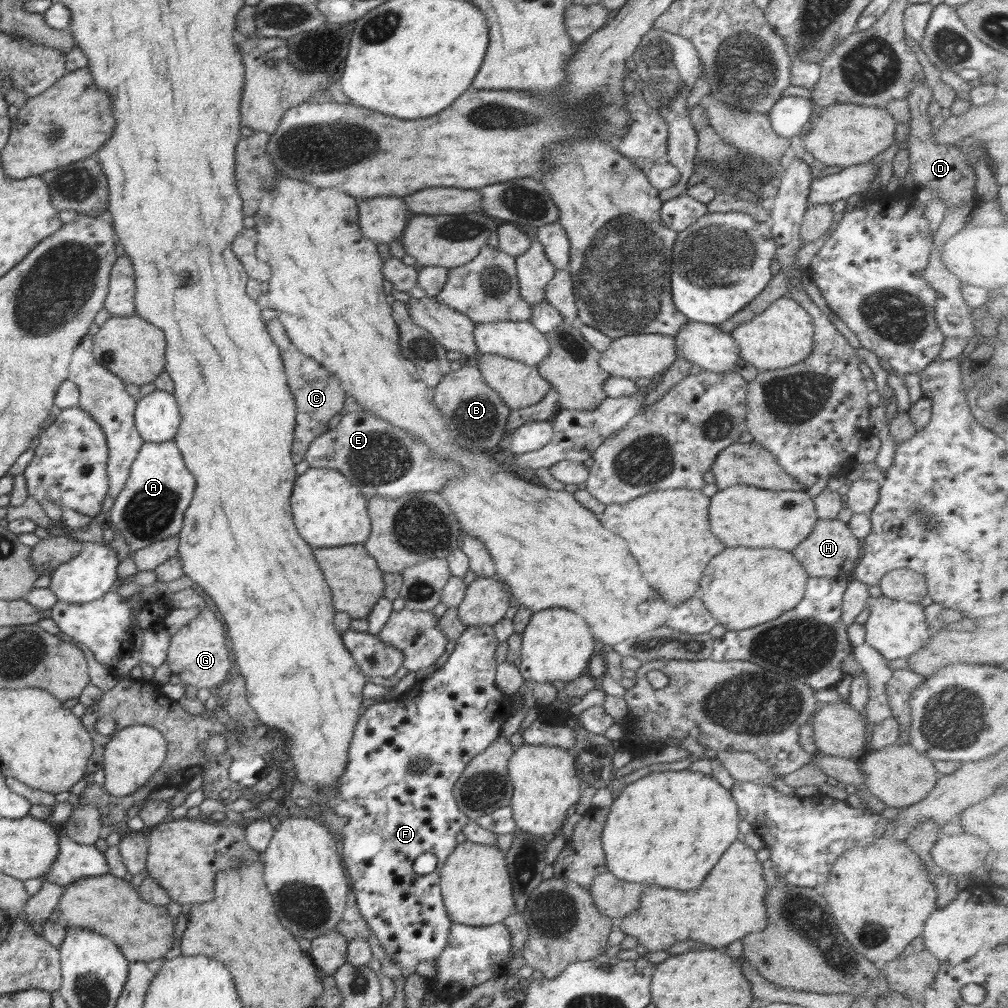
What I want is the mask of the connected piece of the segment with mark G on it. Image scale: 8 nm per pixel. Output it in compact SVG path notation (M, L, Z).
M212 605L199 607L197 617L183 625L180 630L171 636L167 659L165 663L173 674L180 676L182 683L191 684L196 688L208 688L215 691L228 676L232 664L228 658L228 646L224 635L224 624Z

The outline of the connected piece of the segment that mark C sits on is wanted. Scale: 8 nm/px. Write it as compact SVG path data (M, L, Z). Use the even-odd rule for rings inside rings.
M276 317L267 322L267 331L270 333L274 344L279 348L287 384L295 400L296 429L291 447L291 457L294 464L298 464L304 460L304 455L313 441L329 430L328 422L330 422L330 419L347 407L348 402L338 378L328 370L324 370L322 365L317 363L317 360L306 356L300 350L296 350L294 344L288 340L282 324L279 320L276 320Z

